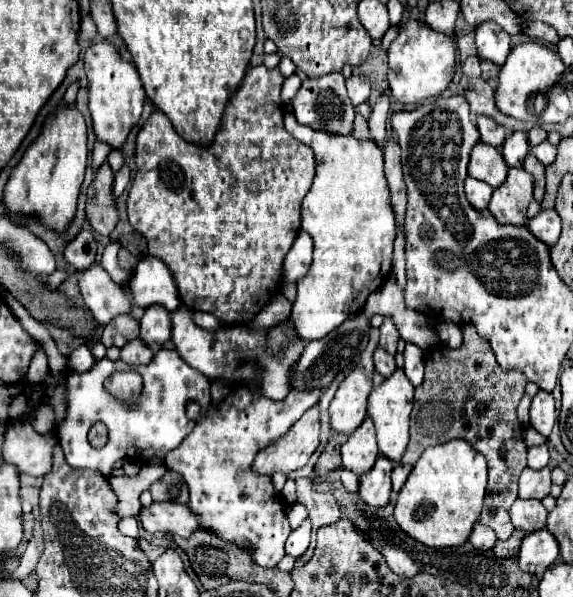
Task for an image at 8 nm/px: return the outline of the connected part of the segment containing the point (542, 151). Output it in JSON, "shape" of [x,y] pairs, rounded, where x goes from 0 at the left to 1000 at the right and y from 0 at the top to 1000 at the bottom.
{"shape":[[[946,238],[946,241],[942,241],[942,245],[935,245],[928,255],[935,258],[935,265],[939,265],[949,278],[963,275],[963,271],[967,271],[967,265],[970,265],[970,245],[963,245],[960,238]]]}

